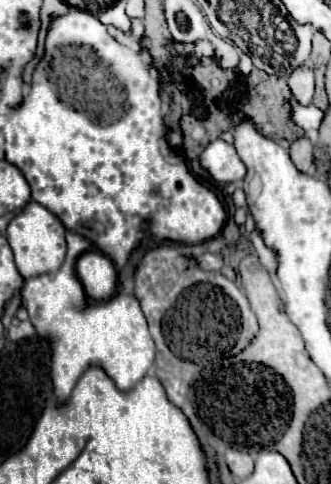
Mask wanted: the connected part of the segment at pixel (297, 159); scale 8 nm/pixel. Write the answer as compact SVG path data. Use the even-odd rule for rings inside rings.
M299 138L289 148L291 160L295 162L299 172L309 172L313 166L313 144L307 138Z

